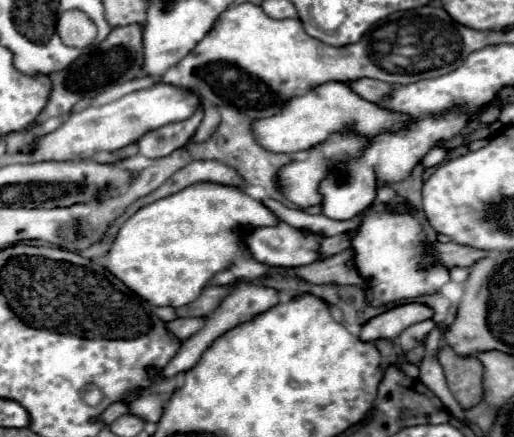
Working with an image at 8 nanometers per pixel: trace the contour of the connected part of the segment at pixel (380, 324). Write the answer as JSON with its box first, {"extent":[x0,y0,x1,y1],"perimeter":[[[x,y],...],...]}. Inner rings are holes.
{"extent":[361,302,433,342],"perimeter":[[[409,302],[409,304],[389,308],[387,312],[367,320],[361,326],[361,340],[365,342],[375,342],[379,338],[395,340],[399,332],[405,330],[409,324],[427,320],[431,316],[433,316],[433,308],[419,304],[419,302]]]}

